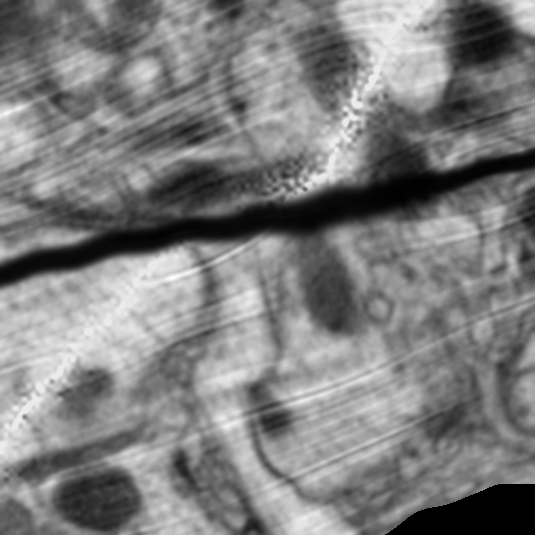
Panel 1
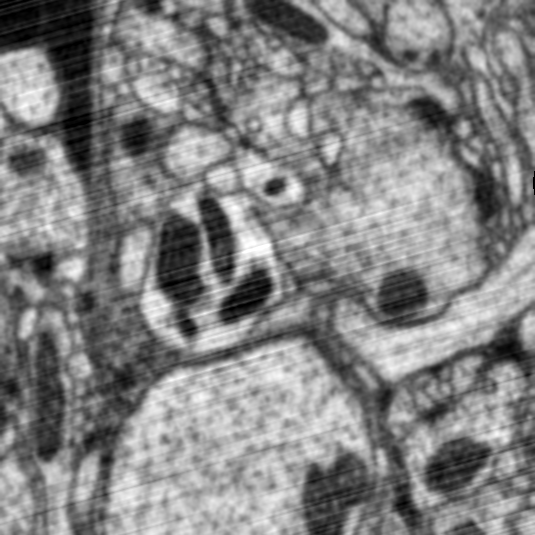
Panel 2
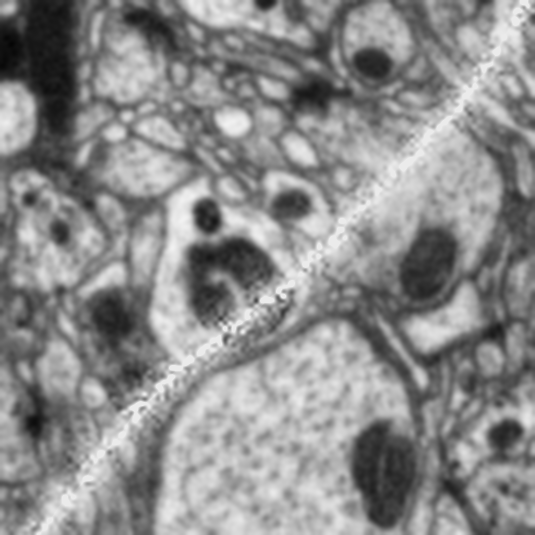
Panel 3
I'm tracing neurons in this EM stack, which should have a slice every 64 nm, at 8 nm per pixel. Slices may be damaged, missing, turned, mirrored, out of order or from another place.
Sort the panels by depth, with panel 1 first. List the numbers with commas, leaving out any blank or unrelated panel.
1, 2, 3

